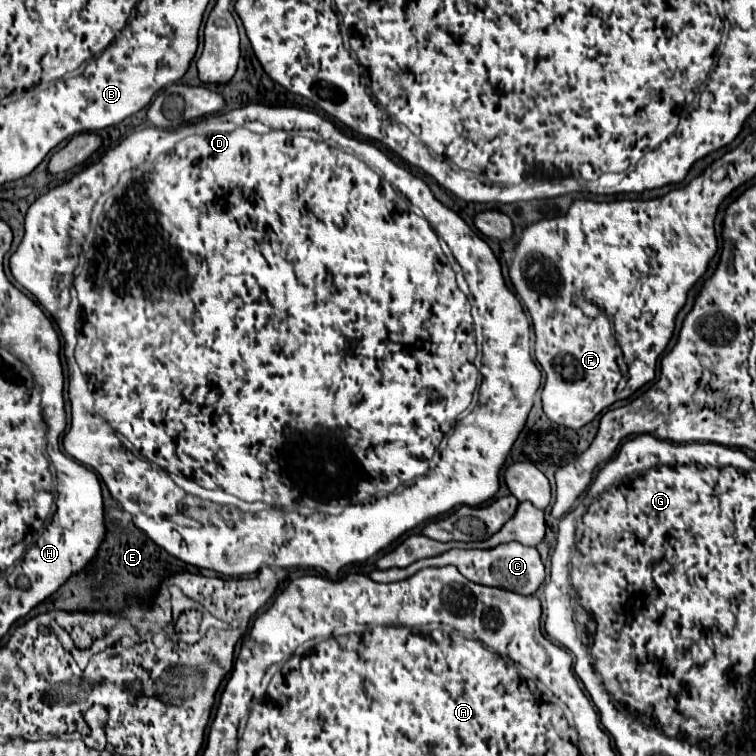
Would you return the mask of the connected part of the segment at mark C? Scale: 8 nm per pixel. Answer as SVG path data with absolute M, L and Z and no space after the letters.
M510 542L510 544L500 544L492 550L450 550L450 552L444 552L440 556L432 556L432 558L422 558L418 562L414 562L412 566L408 568L390 568L390 570L374 570L370 572L370 578L376 580L376 582L398 582L398 580L406 580L408 576L416 574L418 570L426 568L426 566L456 566L458 572L462 576L466 576L468 580L472 582L478 582L478 584L486 584L486 586L498 586L498 588L504 588L504 590L510 590L510 592L516 592L516 594L522 594L522 596L530 596L534 594L540 584L544 582L546 578L546 568L542 564L542 558L538 554L536 548L530 548L530 546L524 546L524 544L516 544L516 542Z

